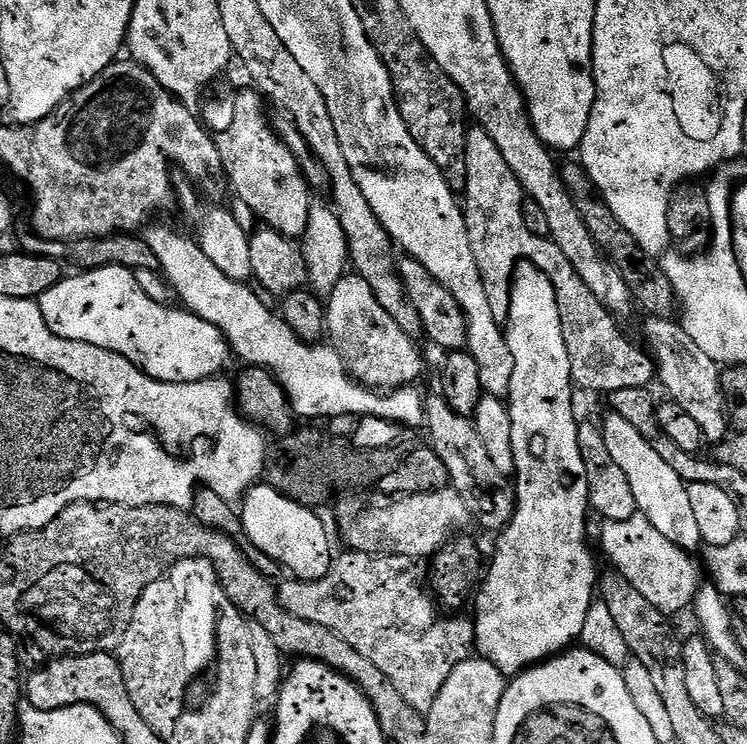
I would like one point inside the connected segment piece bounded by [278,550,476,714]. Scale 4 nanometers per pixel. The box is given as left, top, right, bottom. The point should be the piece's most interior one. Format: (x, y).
(382, 605)

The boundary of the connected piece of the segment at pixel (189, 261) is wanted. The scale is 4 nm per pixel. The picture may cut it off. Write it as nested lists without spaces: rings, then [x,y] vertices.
[[[153,223],[147,229],[146,239],[157,255],[160,263],[160,272],[165,281],[170,285],[171,291],[180,295],[179,303],[187,311],[193,312],[196,316],[202,317],[206,322],[218,326],[222,334],[228,339],[228,347],[233,353],[236,352],[244,359],[243,363],[257,368],[267,368],[284,388],[284,393],[288,396],[292,404],[292,411],[297,417],[300,416],[352,416],[359,418],[362,416],[373,416],[374,418],[386,418],[394,423],[403,426],[405,429],[421,427],[424,424],[424,402],[425,397],[420,396],[419,387],[409,386],[388,390],[381,394],[379,391],[364,387],[363,384],[352,378],[348,367],[342,362],[342,358],[337,354],[335,348],[324,342],[307,344],[304,340],[298,339],[296,332],[275,311],[272,312],[248,289],[247,283],[231,280],[202,254],[199,243],[195,239],[183,236],[180,232],[175,232],[172,228],[167,228],[164,224]]]

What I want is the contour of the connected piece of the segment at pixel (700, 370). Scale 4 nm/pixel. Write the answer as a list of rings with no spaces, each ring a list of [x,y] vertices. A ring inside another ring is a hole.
[[[645,319],[644,340],[646,351],[654,361],[654,372],[658,377],[658,384],[665,388],[667,399],[678,402],[702,426],[705,441],[720,442],[729,435],[730,421],[728,418],[728,403],[724,401],[724,391],[720,374],[721,365],[714,362],[714,358],[702,351],[694,343],[694,338],[685,330],[683,323],[675,319],[660,320]]]

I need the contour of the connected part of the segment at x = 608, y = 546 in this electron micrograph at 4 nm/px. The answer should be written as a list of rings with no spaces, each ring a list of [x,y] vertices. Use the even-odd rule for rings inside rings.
[[[639,514],[625,520],[614,520],[603,525],[600,544],[608,555],[613,569],[622,574],[646,598],[660,602],[665,609],[685,608],[696,599],[701,587],[700,572],[693,557],[684,549],[674,546],[646,517]],[[664,596],[664,600],[662,599]]]

